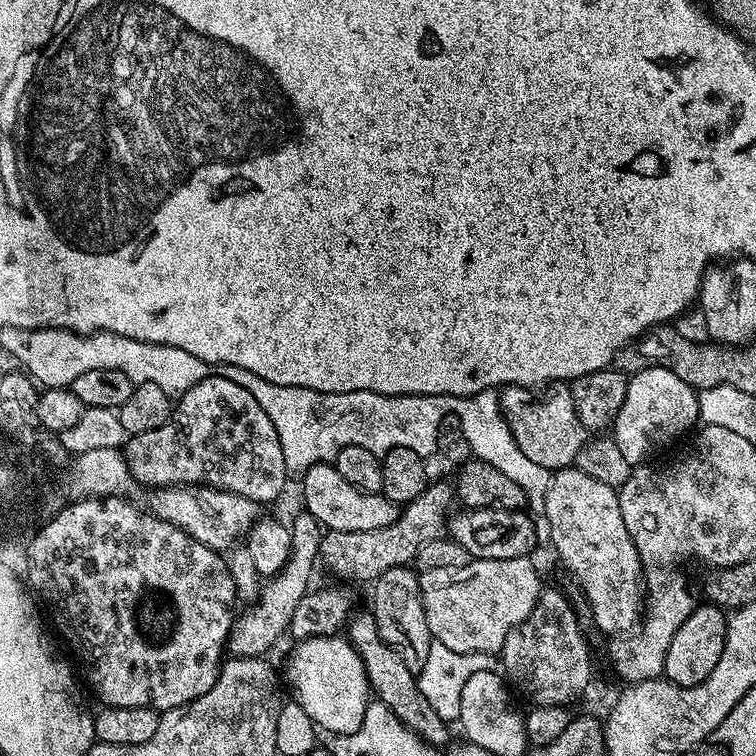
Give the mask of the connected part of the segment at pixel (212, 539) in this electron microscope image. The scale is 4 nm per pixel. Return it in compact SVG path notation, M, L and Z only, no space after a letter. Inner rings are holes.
M185 484L170 488L152 488L149 491L147 511L160 520L170 522L175 528L181 528L186 534L190 534L198 542L202 542L208 548L228 550L237 542L243 541L248 531L261 519L262 508L254 500L247 500L245 496L239 496L233 492L224 492L221 488L209 488L199 484Z

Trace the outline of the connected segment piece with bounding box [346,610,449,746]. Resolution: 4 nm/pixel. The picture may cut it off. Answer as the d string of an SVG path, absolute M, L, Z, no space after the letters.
M371 611L359 612L349 619L346 625L346 638L364 663L371 695L379 703L385 704L402 724L411 728L427 744L447 745L449 725L441 716L434 714L434 706L430 706L430 702L422 694L417 673L410 671L406 662L398 658L395 650L386 642L382 642L382 634L378 634L376 619L372 617Z

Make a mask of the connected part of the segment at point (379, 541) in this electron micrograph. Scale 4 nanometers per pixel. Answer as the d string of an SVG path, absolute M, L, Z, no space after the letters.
M429 483L426 491L409 502L397 520L382 530L325 531L320 542L319 559L336 576L345 576L348 580L374 582L386 570L411 565L415 561L418 550L422 550L426 542L441 539L445 535L446 517L449 515L448 507L451 504L454 504L454 492L449 485L447 488L444 484Z

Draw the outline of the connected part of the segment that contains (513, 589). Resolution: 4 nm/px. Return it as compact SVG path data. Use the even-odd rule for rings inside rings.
M528 556L506 558L505 560L478 560L473 558L469 564L462 566L458 570L426 570L425 572L420 572L420 597L422 598L422 606L426 610L426 622L430 626L430 634L432 635L433 641L442 646L447 646L448 649L460 654L470 654L471 652L499 653L506 642L506 638L531 614L540 597L542 583L540 584L540 576L536 573L536 568L530 561L531 559Z

